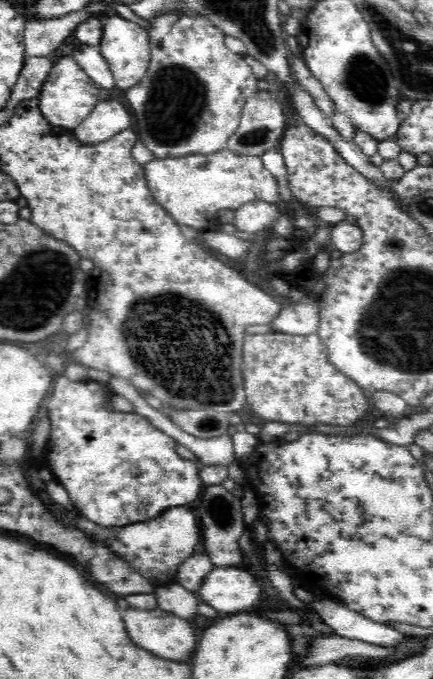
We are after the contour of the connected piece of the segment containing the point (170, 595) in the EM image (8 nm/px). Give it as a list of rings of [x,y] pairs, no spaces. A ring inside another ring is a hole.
[[[180,583],[157,586],[154,590],[158,609],[165,610],[183,619],[192,619],[198,612],[198,598]]]

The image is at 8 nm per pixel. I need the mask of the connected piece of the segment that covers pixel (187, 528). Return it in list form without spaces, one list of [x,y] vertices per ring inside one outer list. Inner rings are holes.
[[[174,507],[164,511],[162,515],[144,522],[126,526],[100,526],[91,520],[86,520],[77,514],[77,526],[100,540],[107,540],[108,548],[119,556],[126,564],[149,581],[168,582],[177,576],[177,569],[188,556],[195,553],[196,546],[201,540],[201,526],[198,518],[191,509]]]

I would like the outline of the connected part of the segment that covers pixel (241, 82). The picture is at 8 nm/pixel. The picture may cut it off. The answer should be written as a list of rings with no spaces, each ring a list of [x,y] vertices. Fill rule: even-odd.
[[[164,12],[162,16],[150,20],[151,26],[147,28],[149,47],[150,47],[150,66],[146,76],[140,80],[139,84],[130,88],[127,91],[126,100],[130,104],[129,108],[134,110],[134,118],[136,118],[136,125],[138,128],[139,140],[151,150],[157,158],[179,158],[186,155],[209,155],[225,149],[228,144],[228,138],[236,132],[240,124],[241,114],[246,104],[247,98],[258,91],[256,76],[252,73],[252,69],[246,61],[244,56],[240,53],[228,50],[225,45],[224,34],[220,29],[216,28],[209,20],[201,16],[188,16],[187,14],[180,14],[179,12]]]

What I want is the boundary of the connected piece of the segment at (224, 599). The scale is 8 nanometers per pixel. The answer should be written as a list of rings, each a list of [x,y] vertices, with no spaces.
[[[214,567],[200,584],[200,596],[222,612],[244,611],[262,600],[262,588],[246,568]]]

